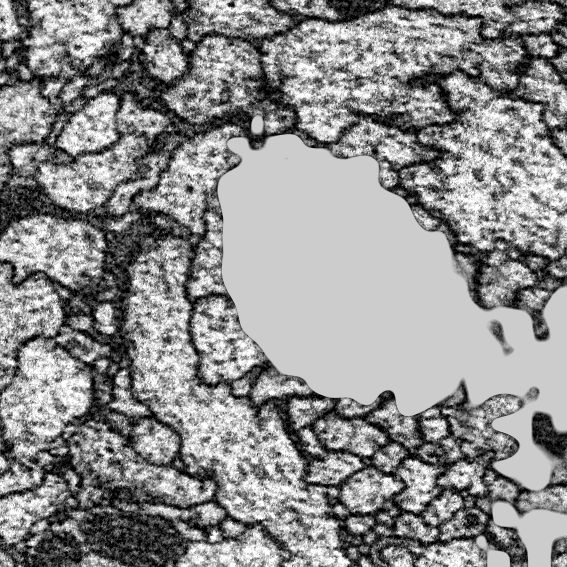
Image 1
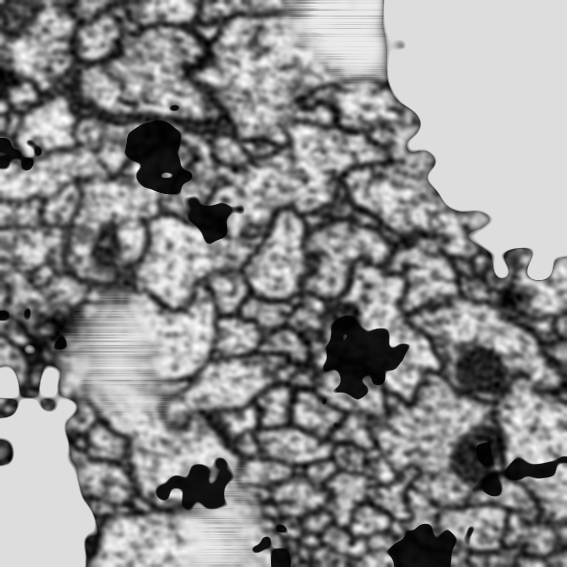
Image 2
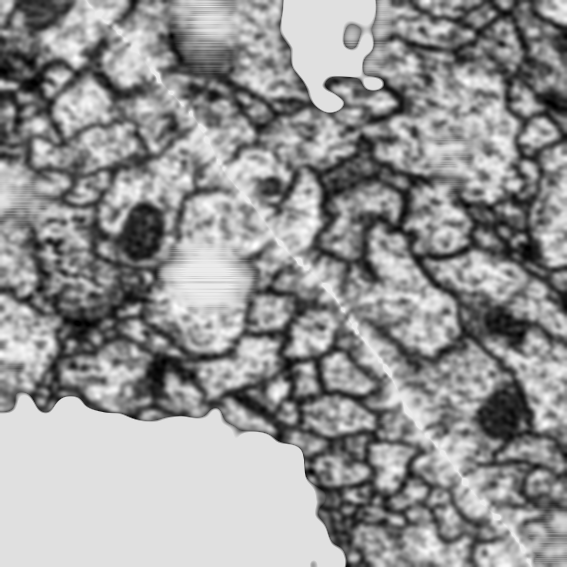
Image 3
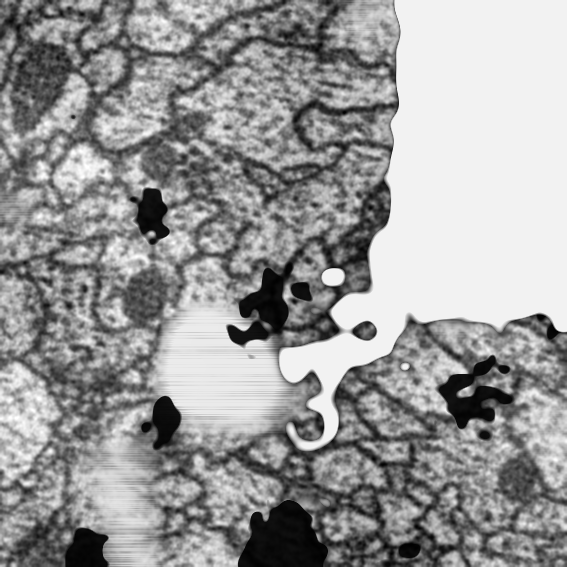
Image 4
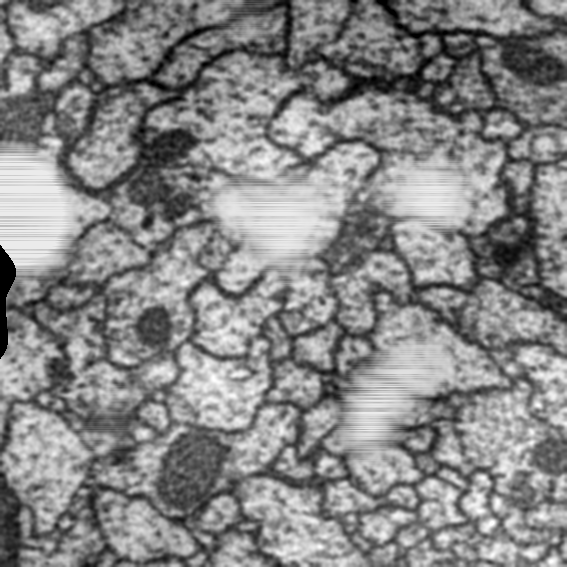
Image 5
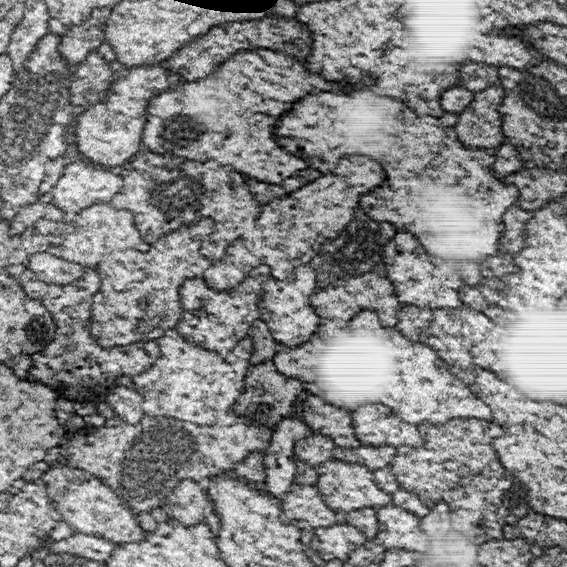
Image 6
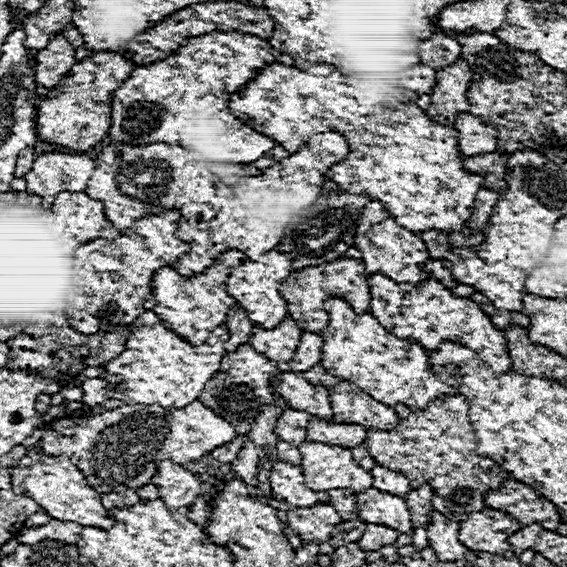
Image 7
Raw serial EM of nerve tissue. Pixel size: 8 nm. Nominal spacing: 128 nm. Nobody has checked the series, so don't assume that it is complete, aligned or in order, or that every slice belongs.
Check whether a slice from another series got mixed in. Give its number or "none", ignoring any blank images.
none

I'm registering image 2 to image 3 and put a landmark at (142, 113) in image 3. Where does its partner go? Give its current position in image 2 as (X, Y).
(104, 141)

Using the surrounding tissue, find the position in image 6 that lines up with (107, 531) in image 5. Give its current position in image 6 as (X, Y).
(65, 501)

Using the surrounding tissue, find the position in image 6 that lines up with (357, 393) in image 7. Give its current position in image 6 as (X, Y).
(378, 415)

